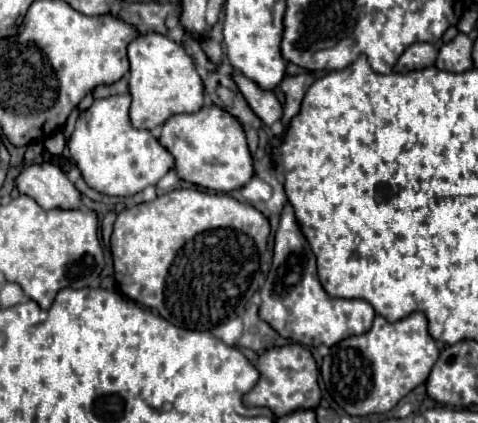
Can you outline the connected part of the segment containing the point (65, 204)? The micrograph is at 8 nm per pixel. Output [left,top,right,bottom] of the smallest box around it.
[17,162,81,210]

